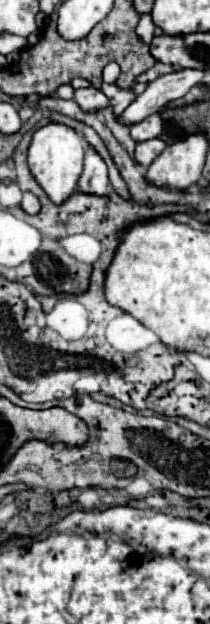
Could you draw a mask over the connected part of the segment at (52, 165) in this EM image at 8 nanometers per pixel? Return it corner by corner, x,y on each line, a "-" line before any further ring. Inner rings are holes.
49,123
33,133
33,141
29,145
29,169
35,177
35,181
41,185
41,189
47,193
47,197
61,205
71,193
77,191
77,179
83,171
83,157
85,157
85,143
81,135
67,125

